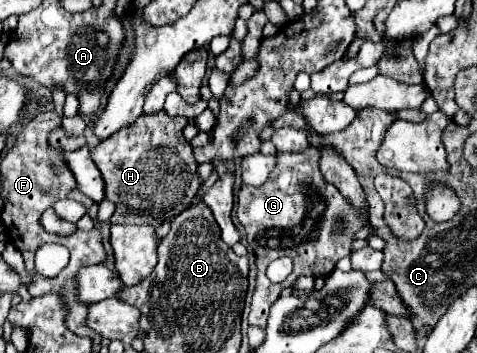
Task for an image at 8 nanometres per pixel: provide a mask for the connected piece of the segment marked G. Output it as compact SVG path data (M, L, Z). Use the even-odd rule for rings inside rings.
M313 147L305 149L303 153L277 153L275 155L275 169L271 171L269 179L261 187L241 187L239 191L239 203L237 203L237 219L245 229L245 237L249 247L255 253L257 263L257 281L249 311L249 323L257 327L265 327L269 307L279 297L281 289L291 285L295 277L299 275L311 275L311 277L325 277L333 271L335 263L343 257L347 257L353 245L351 229L345 231L341 239L331 237L333 219L345 213L351 213L349 201L335 189L335 185L325 183L323 175L319 173L317 157L309 157L309 153L315 153ZM279 257L291 257L293 259L293 273L285 279L289 283L271 283L265 275L267 265L273 259Z

